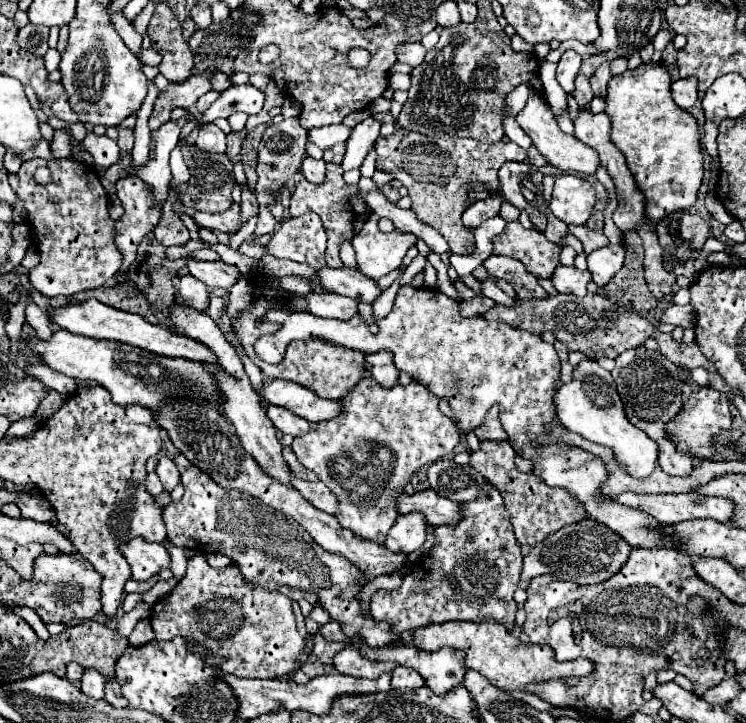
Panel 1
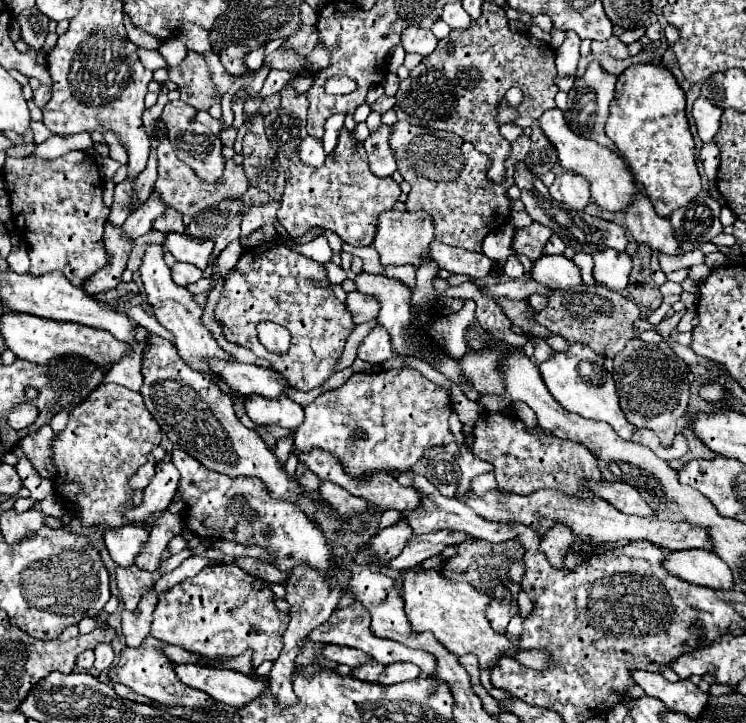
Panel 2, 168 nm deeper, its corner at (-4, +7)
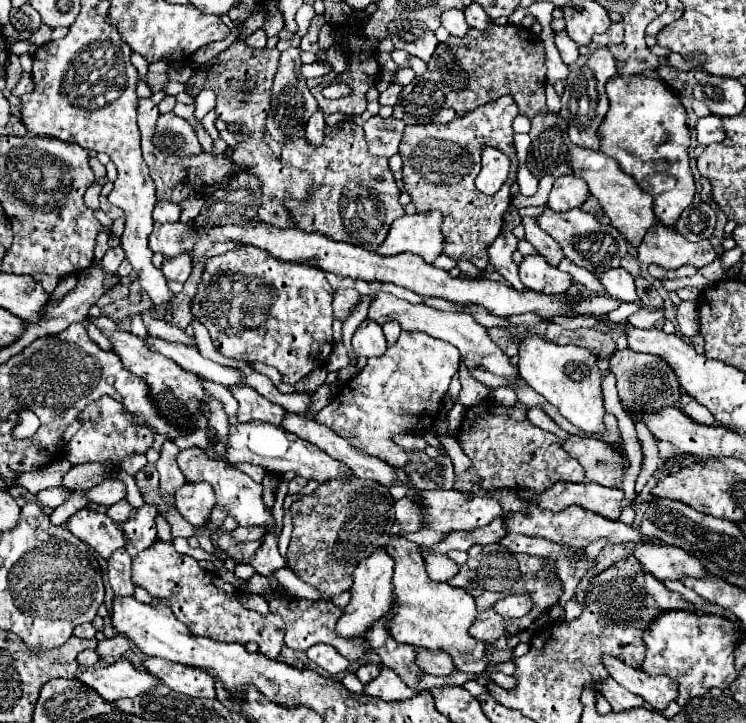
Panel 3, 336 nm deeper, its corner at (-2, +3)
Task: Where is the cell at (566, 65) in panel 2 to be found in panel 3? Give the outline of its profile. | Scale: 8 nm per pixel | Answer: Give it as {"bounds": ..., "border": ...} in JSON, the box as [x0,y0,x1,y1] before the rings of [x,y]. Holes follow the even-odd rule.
{"bounds":[555,31,579,65],"border":[[[557,31],[557,33],[555,33],[555,47],[559,49],[559,55],[561,55],[561,59],[563,59],[567,65],[571,65],[571,63],[577,61],[579,51],[577,51],[577,45],[569,39],[567,31]]]}

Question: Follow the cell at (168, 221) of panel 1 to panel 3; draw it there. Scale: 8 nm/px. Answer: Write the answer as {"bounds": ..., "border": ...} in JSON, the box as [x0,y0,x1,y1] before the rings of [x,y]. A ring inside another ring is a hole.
{"bounds":[153,201,181,223],"border":[[[159,201],[153,211],[153,219],[157,223],[175,223],[179,221],[179,215],[181,215],[181,207],[171,201]]]}

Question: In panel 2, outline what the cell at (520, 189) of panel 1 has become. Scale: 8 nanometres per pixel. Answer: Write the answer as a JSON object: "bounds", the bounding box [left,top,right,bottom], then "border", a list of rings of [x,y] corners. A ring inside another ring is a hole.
{"bounds":[515,161,627,253],"border":[[[521,161],[515,165],[515,185],[519,187],[521,191],[521,201],[525,205],[525,211],[533,217],[533,221],[545,225],[545,227],[551,227],[553,233],[557,233],[565,245],[573,247],[575,251],[585,251],[585,253],[595,253],[595,251],[603,251],[603,247],[611,247],[611,249],[617,249],[617,251],[625,251],[625,245],[627,245],[627,237],[625,237],[625,231],[611,223],[611,221],[605,221],[605,219],[599,219],[599,217],[591,217],[587,215],[585,211],[565,211],[559,207],[559,203],[555,203],[547,191],[547,187],[543,185],[543,181]]]}

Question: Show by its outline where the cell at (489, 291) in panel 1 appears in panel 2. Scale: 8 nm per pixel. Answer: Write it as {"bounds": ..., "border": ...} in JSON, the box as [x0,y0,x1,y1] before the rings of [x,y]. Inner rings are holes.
{"bounds":[431,239,491,279],"border":[[[437,239],[431,243],[431,257],[441,269],[463,273],[471,279],[483,279],[491,273],[491,259],[487,259],[483,253],[451,247]]]}

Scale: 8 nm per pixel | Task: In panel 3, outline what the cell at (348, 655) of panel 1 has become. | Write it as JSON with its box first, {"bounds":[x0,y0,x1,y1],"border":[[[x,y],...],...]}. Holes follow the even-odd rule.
{"bounds":[307,645,349,675],"border":[[[317,645],[307,649],[307,657],[313,663],[317,663],[321,669],[325,669],[329,675],[337,675],[349,667],[349,661],[337,651],[333,651],[333,647],[329,645]]]}

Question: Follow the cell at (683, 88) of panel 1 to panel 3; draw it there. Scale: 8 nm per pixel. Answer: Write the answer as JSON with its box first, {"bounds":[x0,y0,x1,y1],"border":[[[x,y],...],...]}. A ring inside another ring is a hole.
{"bounds":[697,115,725,147],"border":[[[717,115],[701,117],[699,123],[697,123],[697,143],[707,147],[711,143],[719,143],[721,139],[725,139],[725,131],[721,127],[721,119]]]}

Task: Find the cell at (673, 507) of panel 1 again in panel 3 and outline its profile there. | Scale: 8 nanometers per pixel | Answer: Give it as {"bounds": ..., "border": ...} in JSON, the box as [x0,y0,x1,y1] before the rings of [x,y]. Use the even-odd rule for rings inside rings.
{"bounds":[537,483,623,519],"border":[[[553,483],[549,489],[537,495],[537,505],[545,511],[563,511],[571,505],[579,505],[591,513],[603,515],[605,519],[619,519],[623,491],[603,487],[597,483]]]}

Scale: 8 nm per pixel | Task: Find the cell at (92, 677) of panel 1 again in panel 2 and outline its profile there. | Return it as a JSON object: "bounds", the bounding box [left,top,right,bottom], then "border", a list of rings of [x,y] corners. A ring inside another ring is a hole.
{"bounds":[95,645,115,671],"border":[[[99,645],[99,647],[95,647],[95,669],[97,671],[109,669],[113,659],[115,659],[115,655],[113,655],[111,645]]]}

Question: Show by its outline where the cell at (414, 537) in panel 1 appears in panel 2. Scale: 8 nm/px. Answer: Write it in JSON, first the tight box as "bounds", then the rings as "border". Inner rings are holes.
{"bounds":[371,517,413,559],"border":[[[401,517],[395,525],[381,529],[371,539],[371,551],[379,555],[379,559],[391,559],[391,555],[399,555],[405,543],[413,537],[413,529],[405,517]]]}

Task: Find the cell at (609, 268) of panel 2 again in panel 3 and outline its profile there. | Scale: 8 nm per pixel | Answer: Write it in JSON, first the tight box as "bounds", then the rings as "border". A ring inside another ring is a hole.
{"bounds":[599,269,639,301],"border":[[[613,269],[613,271],[605,271],[605,275],[599,275],[599,281],[605,285],[605,291],[619,299],[619,301],[639,301],[637,291],[635,291],[635,283],[633,277],[625,271],[625,269]]]}

